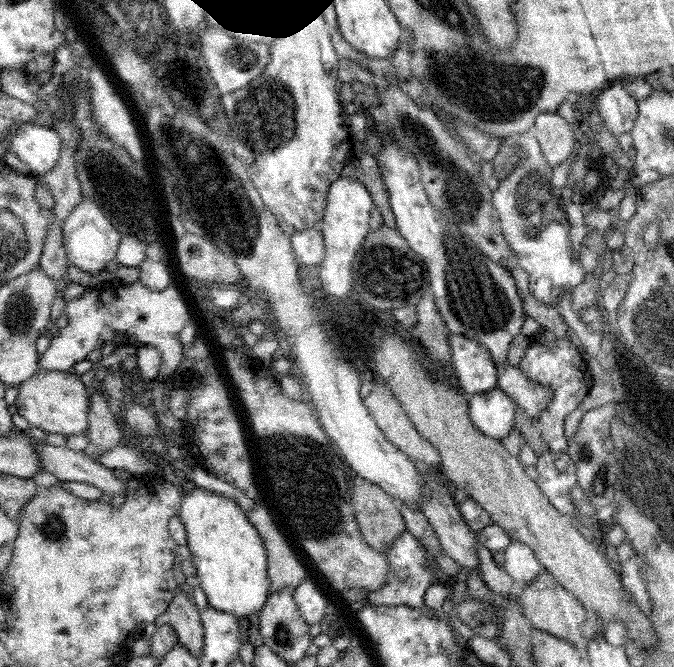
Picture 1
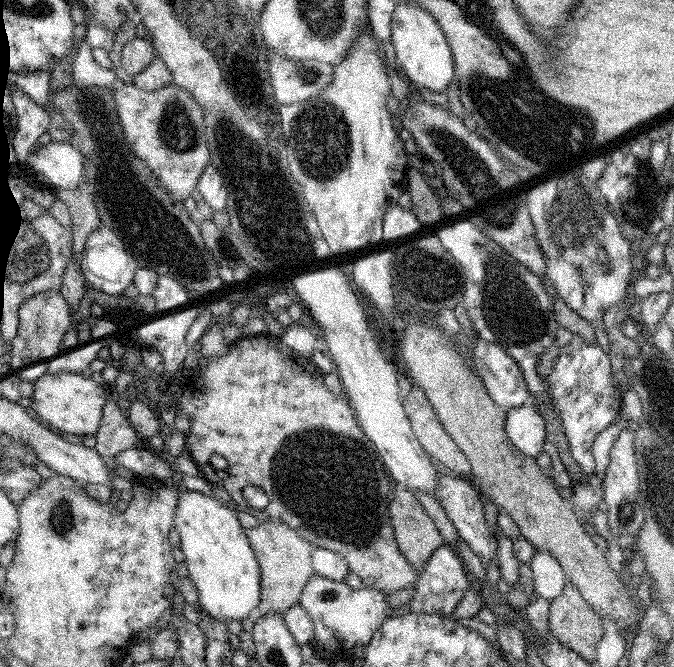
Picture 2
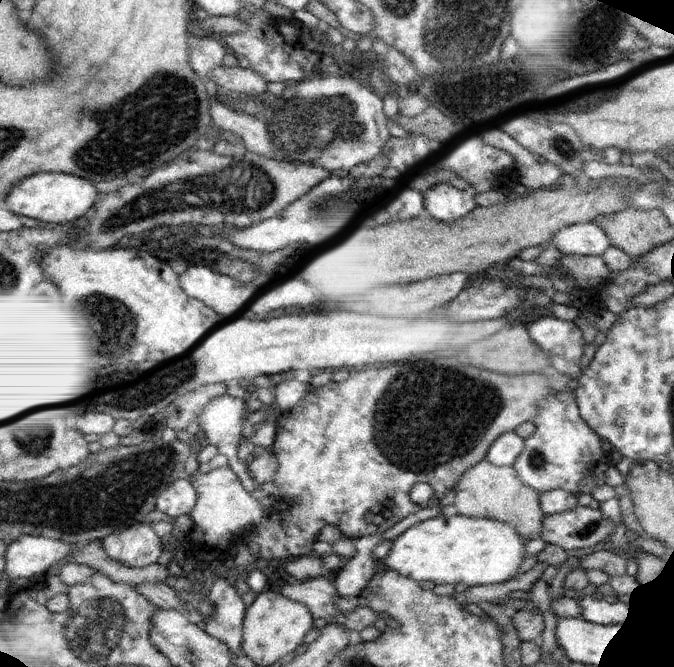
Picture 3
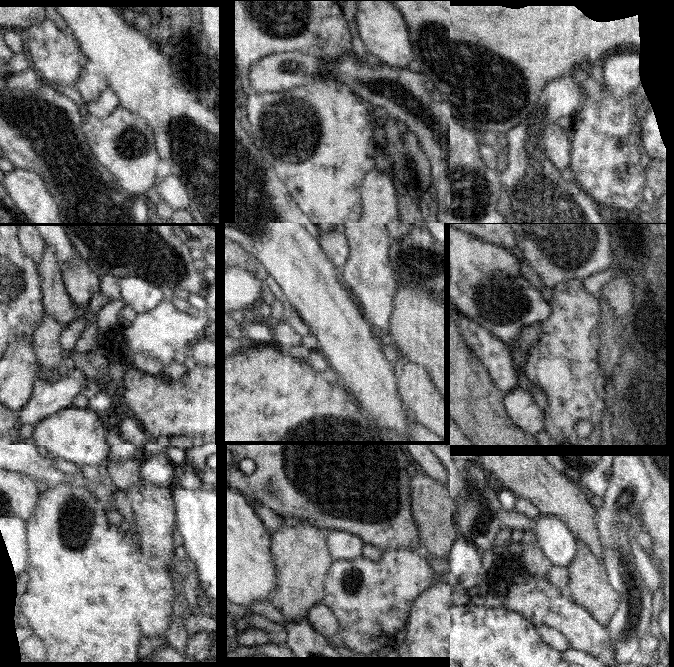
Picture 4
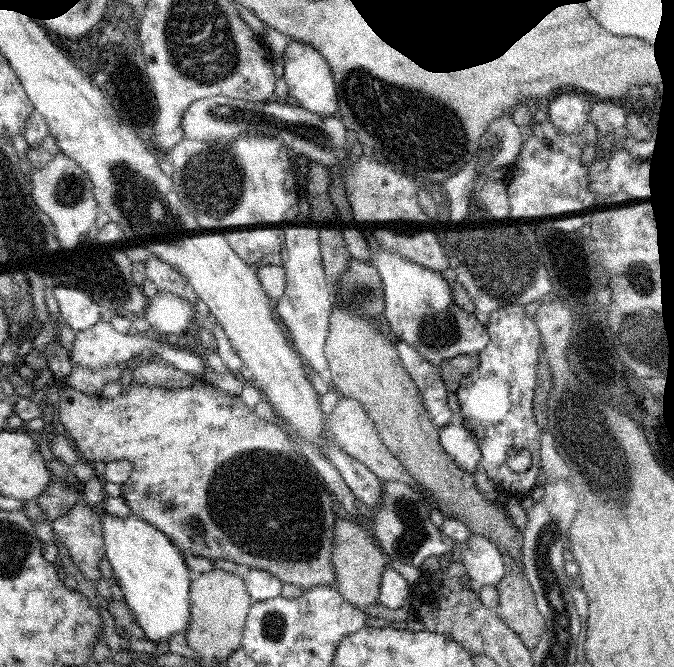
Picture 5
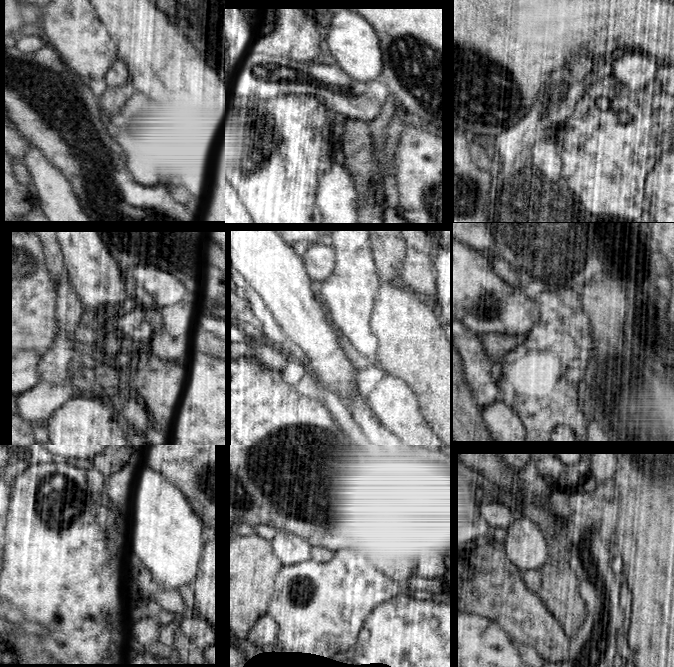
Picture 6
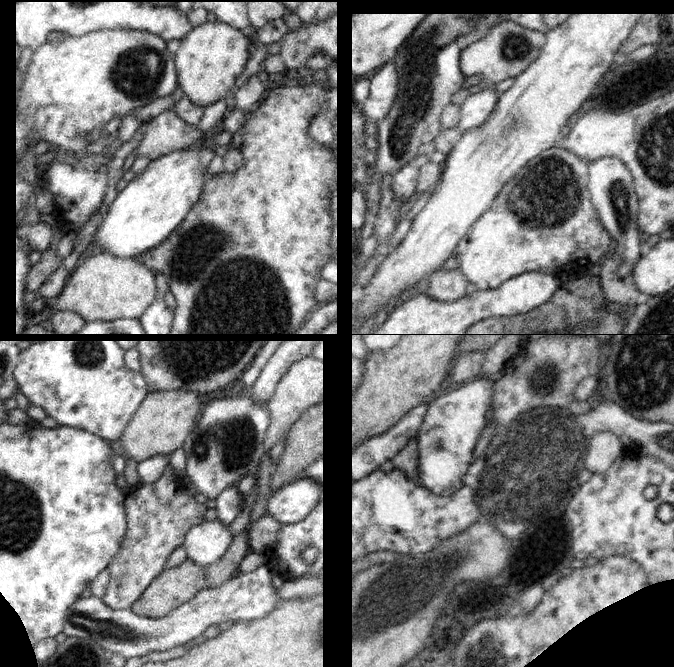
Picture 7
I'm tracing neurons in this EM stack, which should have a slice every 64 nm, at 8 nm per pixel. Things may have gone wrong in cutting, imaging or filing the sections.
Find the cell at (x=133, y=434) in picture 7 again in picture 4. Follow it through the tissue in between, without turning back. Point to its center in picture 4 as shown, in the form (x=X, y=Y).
(x=437, y=516)

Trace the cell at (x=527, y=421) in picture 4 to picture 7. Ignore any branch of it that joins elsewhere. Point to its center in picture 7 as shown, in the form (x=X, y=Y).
(x=290, y=503)

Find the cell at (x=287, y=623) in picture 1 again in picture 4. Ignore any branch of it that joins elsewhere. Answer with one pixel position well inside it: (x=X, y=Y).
(x=311, y=650)

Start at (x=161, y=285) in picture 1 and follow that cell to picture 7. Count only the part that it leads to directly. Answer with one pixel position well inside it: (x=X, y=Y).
(x=384, y=85)

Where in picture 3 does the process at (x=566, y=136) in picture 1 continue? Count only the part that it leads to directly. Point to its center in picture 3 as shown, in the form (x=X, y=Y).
(x=244, y=80)

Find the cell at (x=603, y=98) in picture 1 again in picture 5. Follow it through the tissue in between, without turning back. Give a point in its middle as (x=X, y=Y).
(x=570, y=113)

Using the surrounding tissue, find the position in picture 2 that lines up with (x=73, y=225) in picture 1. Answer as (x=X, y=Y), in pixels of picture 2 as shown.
(x=90, y=242)

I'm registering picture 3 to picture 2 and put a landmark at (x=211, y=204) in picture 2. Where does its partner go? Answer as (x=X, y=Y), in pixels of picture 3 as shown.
(x=105, y=429)

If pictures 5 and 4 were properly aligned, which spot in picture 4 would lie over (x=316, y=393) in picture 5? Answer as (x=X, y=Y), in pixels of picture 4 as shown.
(x=383, y=358)

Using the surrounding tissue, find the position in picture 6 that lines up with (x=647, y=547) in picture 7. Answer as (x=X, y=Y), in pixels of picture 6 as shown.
(x=649, y=144)

